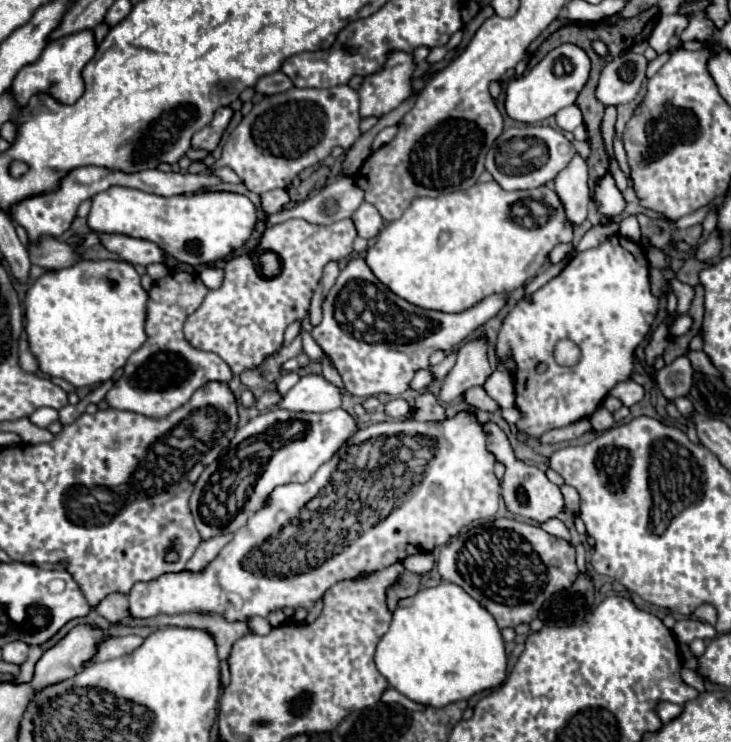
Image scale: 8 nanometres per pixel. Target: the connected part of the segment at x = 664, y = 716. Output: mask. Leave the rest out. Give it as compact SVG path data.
M658 702L656 704L656 714L660 716L660 720L666 724L670 720L674 720L678 714L682 712L682 706L672 704L672 702Z

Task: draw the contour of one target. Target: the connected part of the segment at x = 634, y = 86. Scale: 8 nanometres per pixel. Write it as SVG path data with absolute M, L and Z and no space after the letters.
M628 54L612 60L610 64L604 66L598 88L596 88L596 98L604 106L618 106L624 102L630 102L646 76L646 58L642 54Z

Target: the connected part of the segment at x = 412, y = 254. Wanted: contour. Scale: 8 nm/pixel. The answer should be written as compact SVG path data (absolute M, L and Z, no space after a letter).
M494 180L488 184L474 184L470 190L464 192L450 192L450 194L440 194L436 198L416 198L410 208L402 214L402 218L390 222L384 226L384 230L378 234L376 242L366 250L366 264L370 266L370 270L374 272L374 276L388 286L396 296L408 300L414 306L426 308L426 310L440 310L440 312L462 312L472 308L474 304L478 304L480 300L492 296L492 294L508 294L520 286L524 286L530 278L534 278L538 274L538 270L542 268L542 264L546 262L550 250L560 244L560 242L572 242L572 228L566 224L566 216L564 216L564 208L560 198L556 196L554 190L550 190L548 186L540 186L534 190L520 190L520 192L506 192L502 190Z

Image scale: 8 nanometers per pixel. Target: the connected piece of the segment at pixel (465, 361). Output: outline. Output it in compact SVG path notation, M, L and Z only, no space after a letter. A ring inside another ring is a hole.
M482 334L480 338L462 344L462 348L458 350L456 366L448 372L440 398L448 404L456 402L466 390L482 386L490 378L490 374L492 368L488 362L488 336Z

